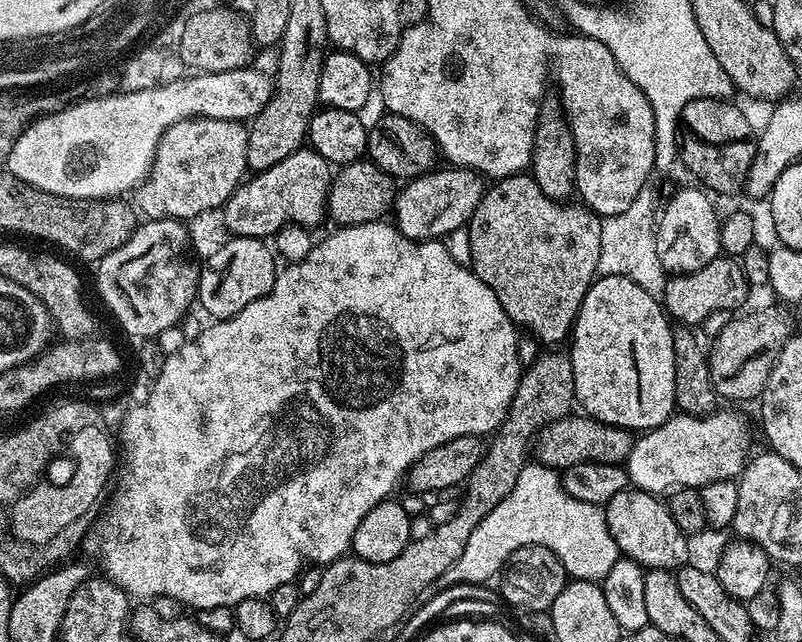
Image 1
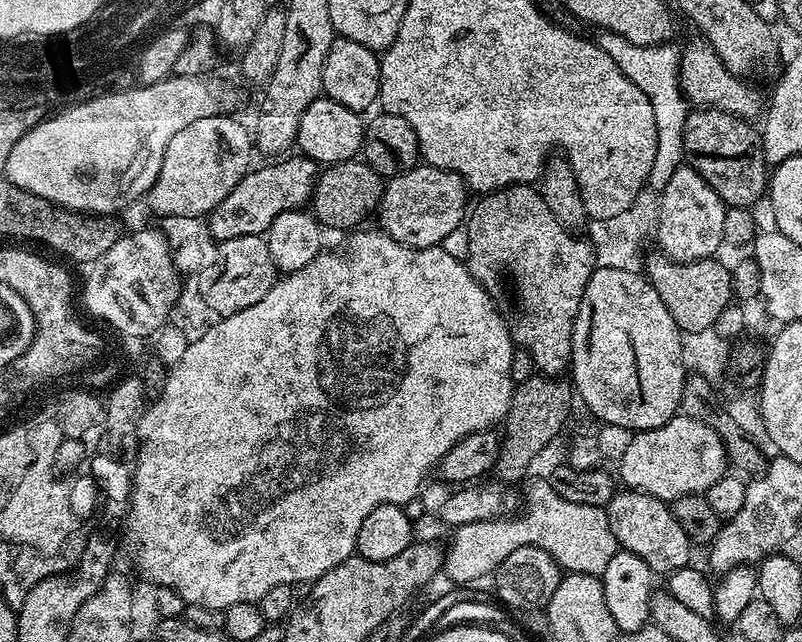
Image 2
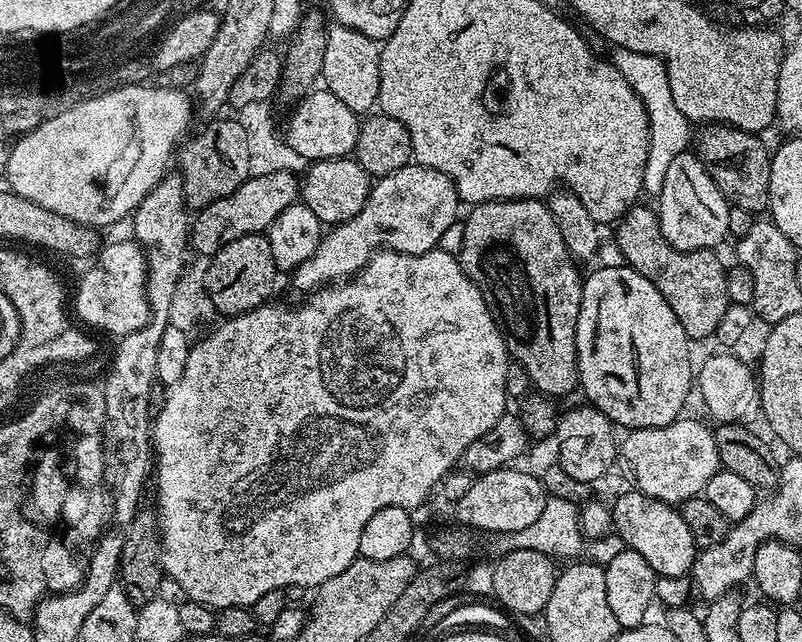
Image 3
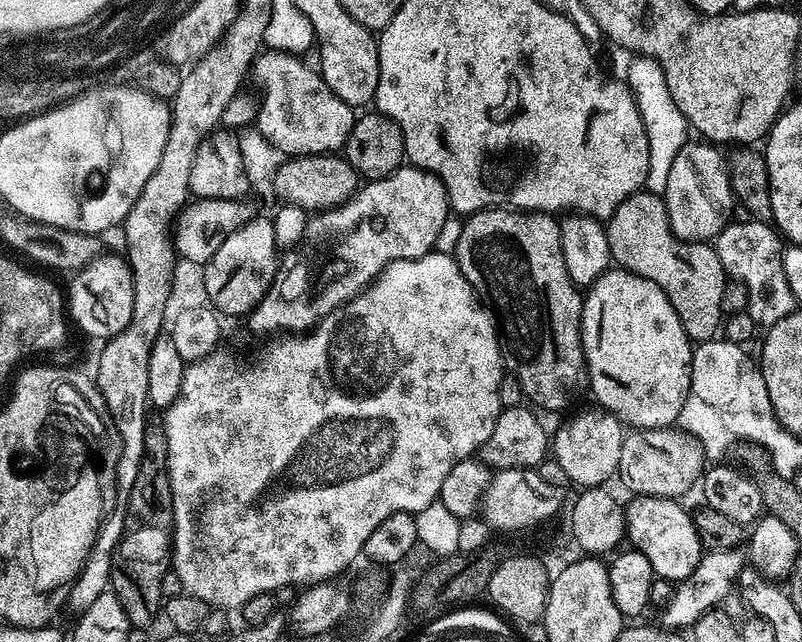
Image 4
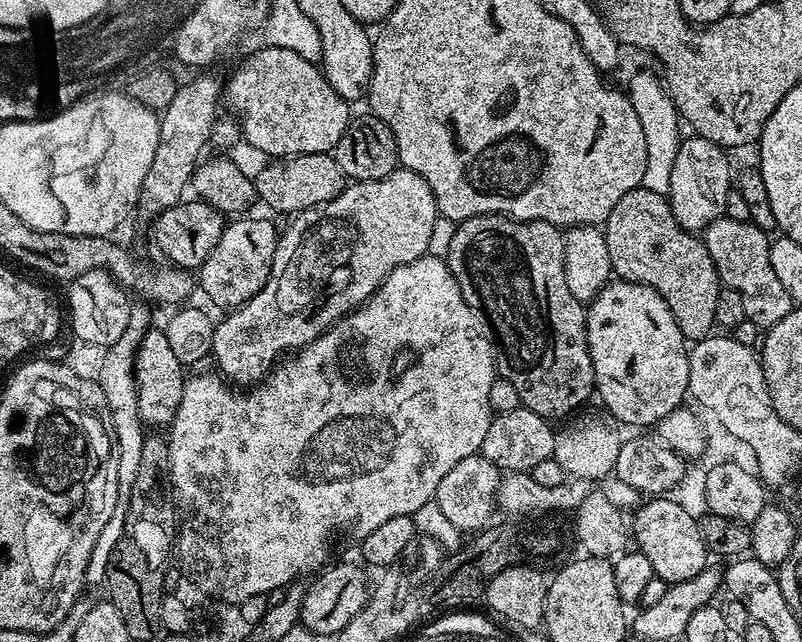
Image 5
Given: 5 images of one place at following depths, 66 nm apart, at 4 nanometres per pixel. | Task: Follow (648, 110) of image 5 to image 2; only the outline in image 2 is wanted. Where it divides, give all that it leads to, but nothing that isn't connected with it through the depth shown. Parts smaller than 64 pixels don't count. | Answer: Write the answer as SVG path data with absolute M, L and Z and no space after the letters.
M601 31L598 43L614 62L618 62L618 70L650 98L650 106L654 106L654 122L658 126L658 154L654 154L654 166L650 166L647 187L662 190L666 182L674 175L674 170L681 167L684 155L684 120L690 111L690 105L680 91L680 52L672 49L671 43L636 46L613 32Z

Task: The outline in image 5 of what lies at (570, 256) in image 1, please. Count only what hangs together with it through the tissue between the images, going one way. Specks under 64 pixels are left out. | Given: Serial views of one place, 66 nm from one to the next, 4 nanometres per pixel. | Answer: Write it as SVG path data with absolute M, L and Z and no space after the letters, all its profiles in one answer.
M475 216L469 220L461 220L457 223L454 242L450 242L450 250L446 257L448 268L456 275L456 281L462 286L470 287L476 291L479 307L488 318L492 326L495 343L498 345L502 364L508 367L507 375L510 377L514 390L518 390L518 398L523 407L534 410L534 414L545 418L552 416L564 416L567 412L575 413L579 404L588 400L588 395L593 395L596 387L594 378L594 366L588 349L588 330L586 327L586 308L581 300L570 294L570 286L566 286L566 266L564 265L564 232L557 225L545 220L513 220L510 216Z

